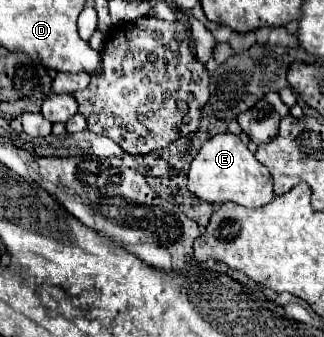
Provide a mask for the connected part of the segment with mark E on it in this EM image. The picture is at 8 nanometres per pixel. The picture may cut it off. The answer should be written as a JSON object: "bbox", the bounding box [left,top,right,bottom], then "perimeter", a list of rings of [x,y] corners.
{"bbox":[189,134,273,208],"perimeter":[[[215,134],[195,154],[189,170],[189,190],[211,204],[235,202],[247,208],[259,208],[269,204],[273,194],[273,178],[269,170],[249,152],[249,148],[233,134]]]}

